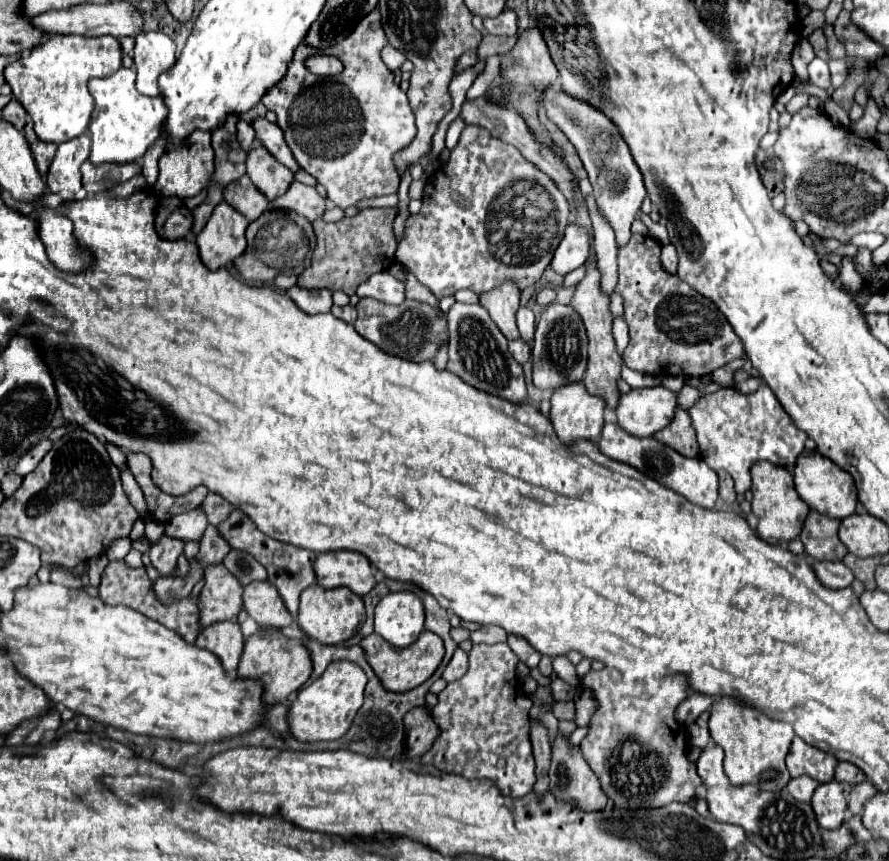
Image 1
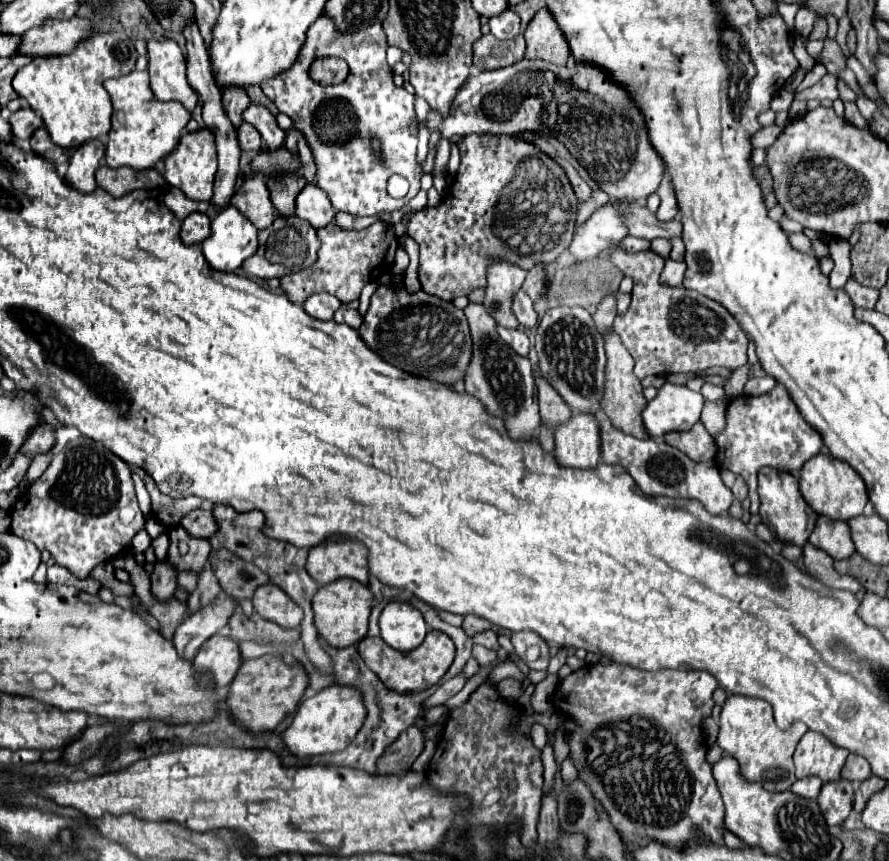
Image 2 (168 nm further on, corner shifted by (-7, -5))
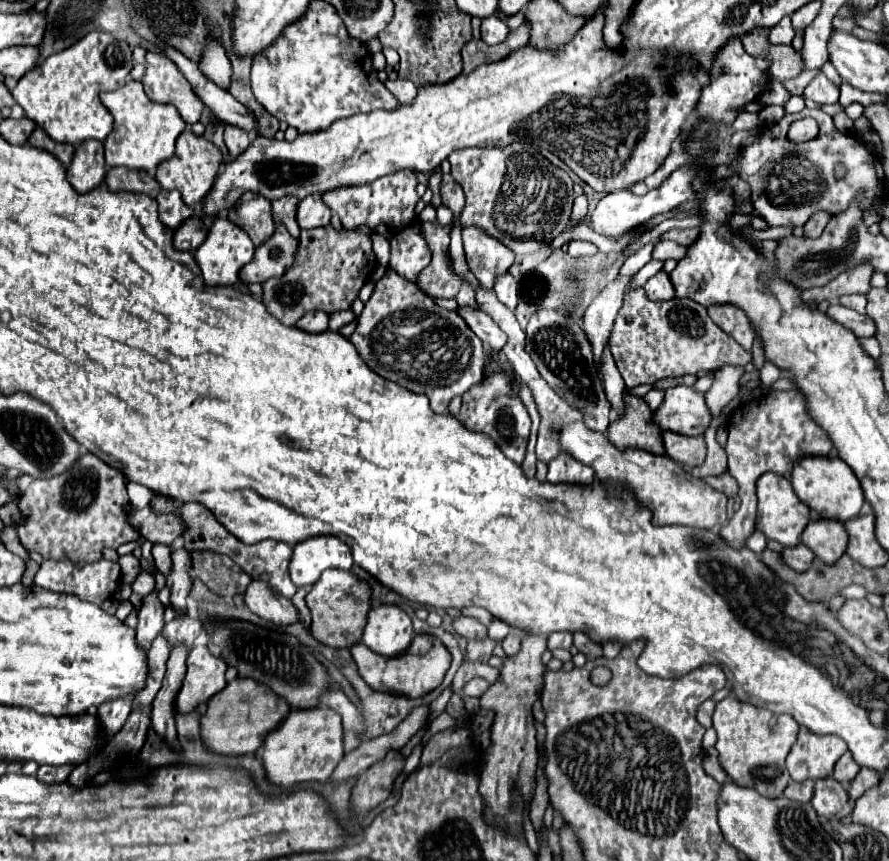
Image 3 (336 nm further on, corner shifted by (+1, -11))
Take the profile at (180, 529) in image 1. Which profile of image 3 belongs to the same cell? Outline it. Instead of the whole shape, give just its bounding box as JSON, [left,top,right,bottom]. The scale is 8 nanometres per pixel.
[166,548,192,614]

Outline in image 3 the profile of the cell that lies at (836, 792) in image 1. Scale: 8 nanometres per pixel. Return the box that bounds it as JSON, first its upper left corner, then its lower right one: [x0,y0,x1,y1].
[812,778,852,820]

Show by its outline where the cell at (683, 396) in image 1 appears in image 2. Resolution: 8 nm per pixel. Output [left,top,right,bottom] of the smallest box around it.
[702,402,726,436]

